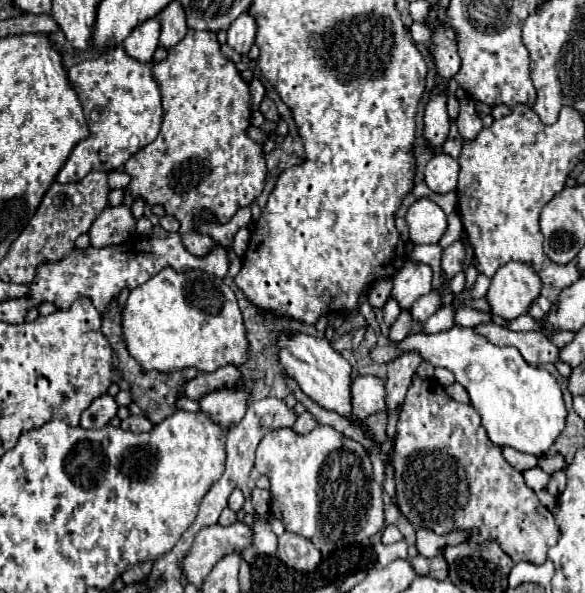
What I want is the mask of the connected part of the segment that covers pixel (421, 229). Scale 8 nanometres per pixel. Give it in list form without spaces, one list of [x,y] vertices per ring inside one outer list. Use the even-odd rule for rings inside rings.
[[[429,198],[417,200],[405,216],[415,244],[437,244],[447,230],[447,214]]]

